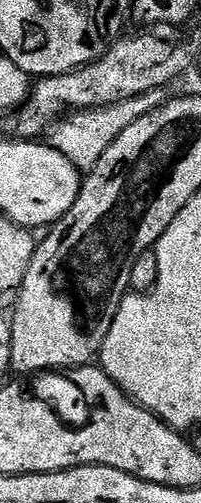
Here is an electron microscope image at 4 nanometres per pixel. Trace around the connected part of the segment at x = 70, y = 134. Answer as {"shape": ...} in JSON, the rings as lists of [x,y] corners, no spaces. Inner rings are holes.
{"shape":[[[165,90],[149,91],[140,97],[132,97],[128,101],[120,101],[107,107],[93,107],[91,111],[75,111],[67,114],[50,128],[49,146],[64,153],[64,157],[68,157],[68,161],[72,161],[72,165],[78,168],[79,172],[88,173],[94,168],[96,161],[104,157],[104,149],[108,149],[108,145],[112,145],[112,141],[116,141],[116,137],[120,137],[120,133],[124,133],[124,129],[128,129],[132,121],[152,113],[152,109],[162,106],[167,98]]]}

